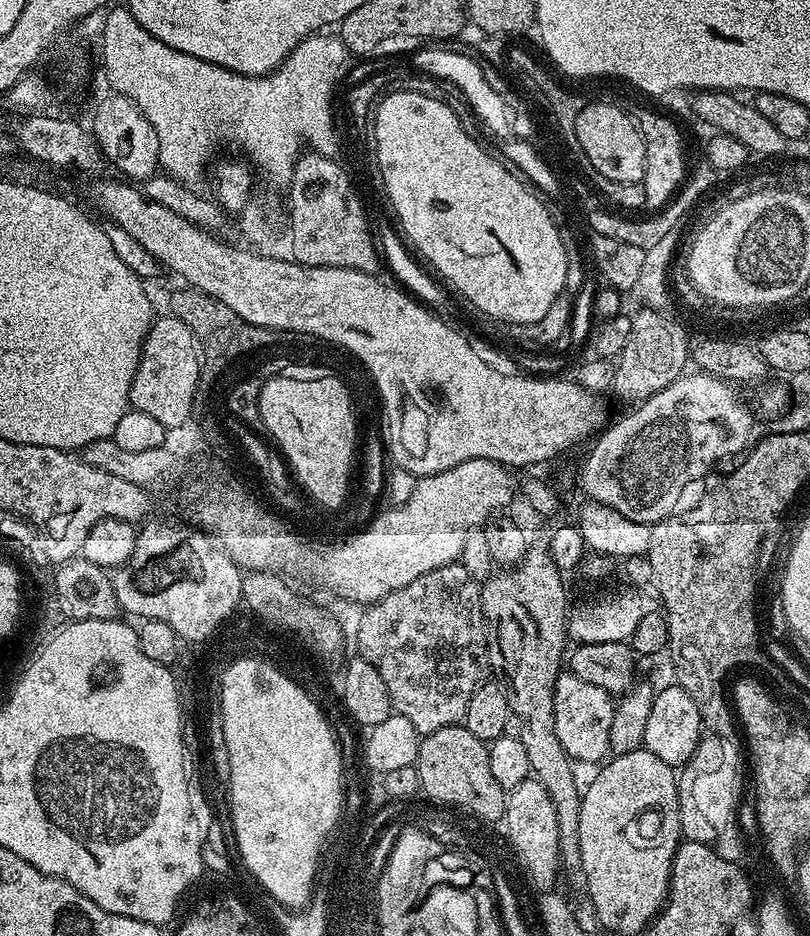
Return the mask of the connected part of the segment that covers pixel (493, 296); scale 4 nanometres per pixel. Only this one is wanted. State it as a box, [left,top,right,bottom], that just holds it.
[375,92,566,325]

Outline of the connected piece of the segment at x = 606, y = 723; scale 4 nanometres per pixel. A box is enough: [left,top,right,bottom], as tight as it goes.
[554,671,616,765]

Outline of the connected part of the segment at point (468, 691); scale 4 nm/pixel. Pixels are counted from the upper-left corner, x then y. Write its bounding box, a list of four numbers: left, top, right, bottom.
[358,562,488,737]

